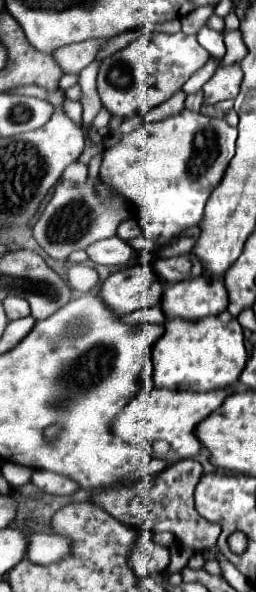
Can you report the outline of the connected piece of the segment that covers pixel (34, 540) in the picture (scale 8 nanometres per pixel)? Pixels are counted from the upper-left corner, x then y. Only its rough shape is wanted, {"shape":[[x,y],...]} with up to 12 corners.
{"shape":[[28,535],[26,557],[33,563],[56,563],[72,551],[60,535]]}

